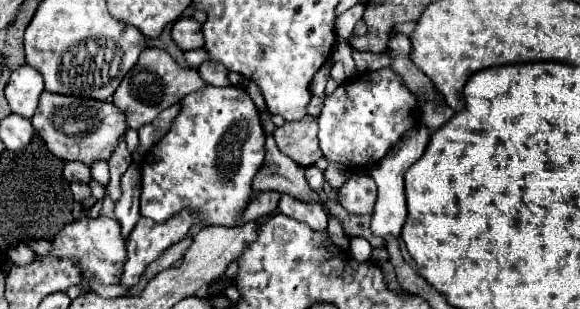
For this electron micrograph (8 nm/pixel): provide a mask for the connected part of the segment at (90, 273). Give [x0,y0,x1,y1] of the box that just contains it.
[50,216,128,292]

